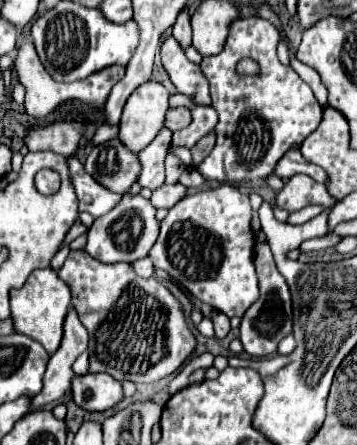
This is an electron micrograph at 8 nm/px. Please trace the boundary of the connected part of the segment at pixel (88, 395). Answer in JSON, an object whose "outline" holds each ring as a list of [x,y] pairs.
{"outline":[[[87,373],[71,381],[73,401],[87,411],[105,411],[123,399],[121,383],[105,373]]]}

